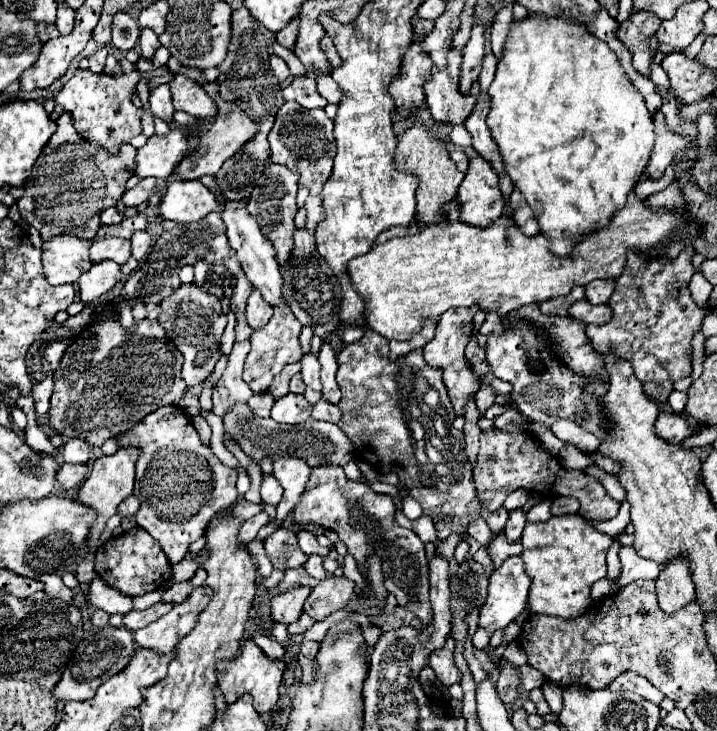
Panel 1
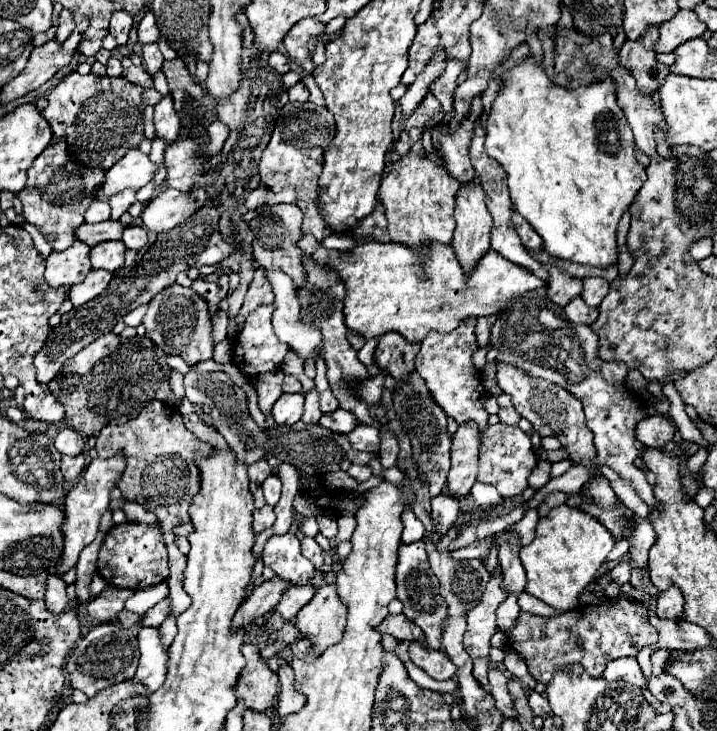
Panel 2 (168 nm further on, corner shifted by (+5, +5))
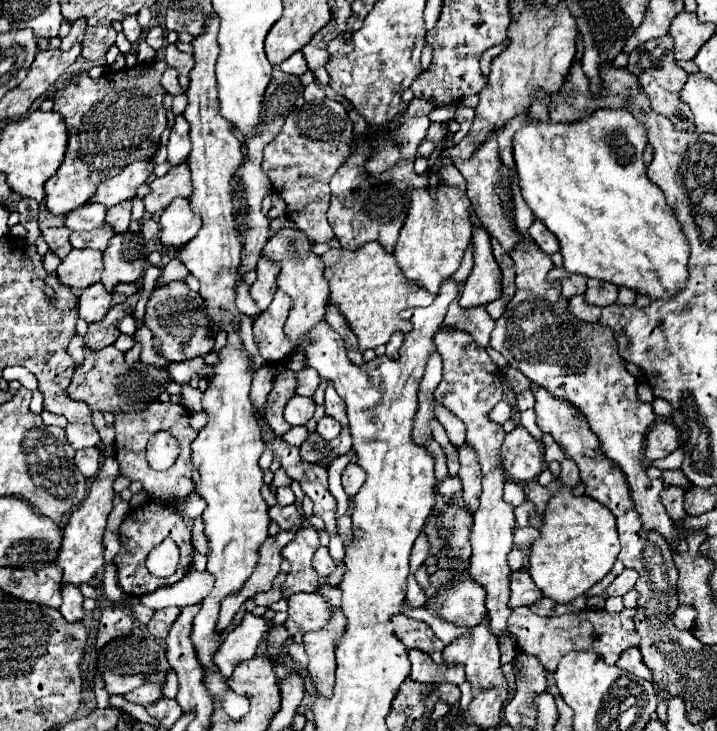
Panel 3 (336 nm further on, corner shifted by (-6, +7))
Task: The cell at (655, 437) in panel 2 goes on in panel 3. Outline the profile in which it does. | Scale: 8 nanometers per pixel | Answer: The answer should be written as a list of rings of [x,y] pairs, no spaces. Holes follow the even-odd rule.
[[[658,421],[648,437],[646,437],[646,445],[644,445],[644,459],[654,461],[654,459],[662,459],[666,455],[670,455],[674,449],[680,447],[678,441],[678,431],[672,423],[668,421]]]

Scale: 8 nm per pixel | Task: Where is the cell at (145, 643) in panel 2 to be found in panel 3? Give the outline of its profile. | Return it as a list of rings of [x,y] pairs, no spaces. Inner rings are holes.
[[[144,685],[144,687],[136,689],[136,691],[132,691],[130,695],[124,695],[124,699],[130,701],[130,703],[148,707],[148,705],[152,705],[152,703],[156,703],[156,701],[160,699],[162,687],[164,687],[164,685]]]

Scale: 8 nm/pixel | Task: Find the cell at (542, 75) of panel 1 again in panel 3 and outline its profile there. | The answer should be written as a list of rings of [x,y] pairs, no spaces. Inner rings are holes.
[[[598,109],[592,115],[580,119],[578,123],[572,125],[552,125],[552,123],[528,123],[526,127],[522,127],[516,135],[514,135],[514,161],[516,161],[516,169],[520,175],[520,187],[522,187],[522,197],[526,199],[528,207],[534,211],[536,219],[540,219],[560,241],[560,253],[564,257],[564,269],[568,273],[578,273],[584,277],[592,277],[592,279],[602,279],[608,283],[614,283],[616,287],[628,287],[636,293],[648,295],[652,301],[656,299],[672,299],[676,297],[676,293],[680,293],[686,285],[688,279],[688,257],[690,257],[690,245],[688,245],[688,237],[684,235],[674,211],[668,207],[666,197],[662,193],[662,189],[652,183],[646,175],[646,165],[644,165],[644,149],[648,145],[648,137],[644,133],[644,127],[636,121],[636,117],[632,113],[628,113],[626,109]]]

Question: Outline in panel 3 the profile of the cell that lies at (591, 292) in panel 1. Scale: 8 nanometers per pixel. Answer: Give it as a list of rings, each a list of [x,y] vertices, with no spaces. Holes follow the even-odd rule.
[[[588,279],[588,289],[584,293],[584,299],[588,299],[590,305],[598,305],[598,307],[608,307],[616,301],[618,297],[618,287],[606,281],[598,281],[598,279]]]

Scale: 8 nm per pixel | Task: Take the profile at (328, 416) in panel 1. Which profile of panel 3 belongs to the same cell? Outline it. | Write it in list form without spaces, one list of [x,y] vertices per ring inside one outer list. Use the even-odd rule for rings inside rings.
[[[344,427],[342,433],[340,433],[340,437],[336,437],[334,441],[330,441],[330,453],[334,453],[336,457],[340,457],[340,455],[346,455],[350,449],[352,449],[352,435],[350,435],[348,427]]]

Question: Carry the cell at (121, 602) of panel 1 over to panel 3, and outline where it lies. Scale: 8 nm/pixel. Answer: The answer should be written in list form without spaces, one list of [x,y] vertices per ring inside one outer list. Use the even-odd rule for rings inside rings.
[[[190,569],[184,579],[180,579],[174,585],[168,585],[164,589],[158,589],[154,593],[148,593],[140,597],[140,601],[146,607],[152,607],[154,611],[164,609],[164,607],[188,607],[202,603],[204,597],[212,591],[212,575],[208,571],[196,571]]]

